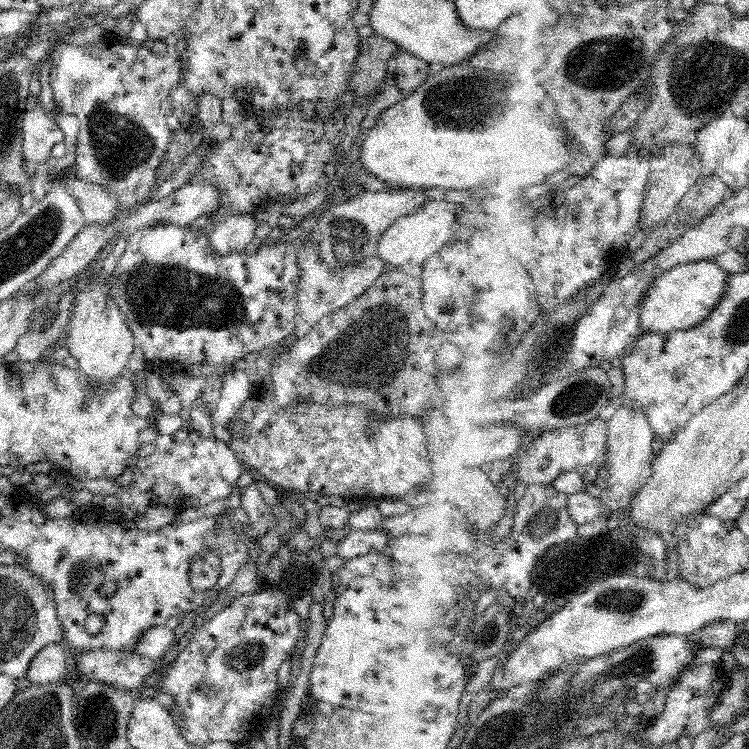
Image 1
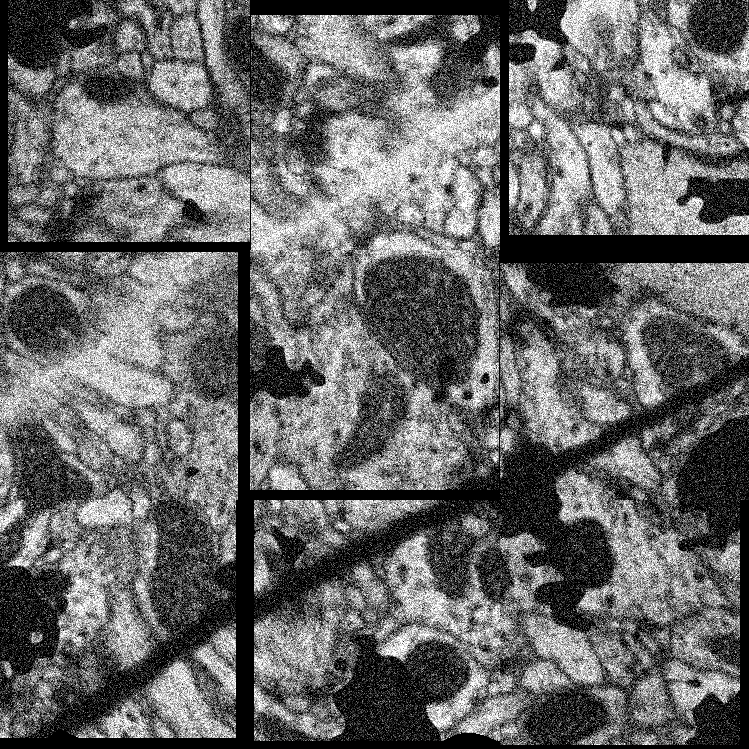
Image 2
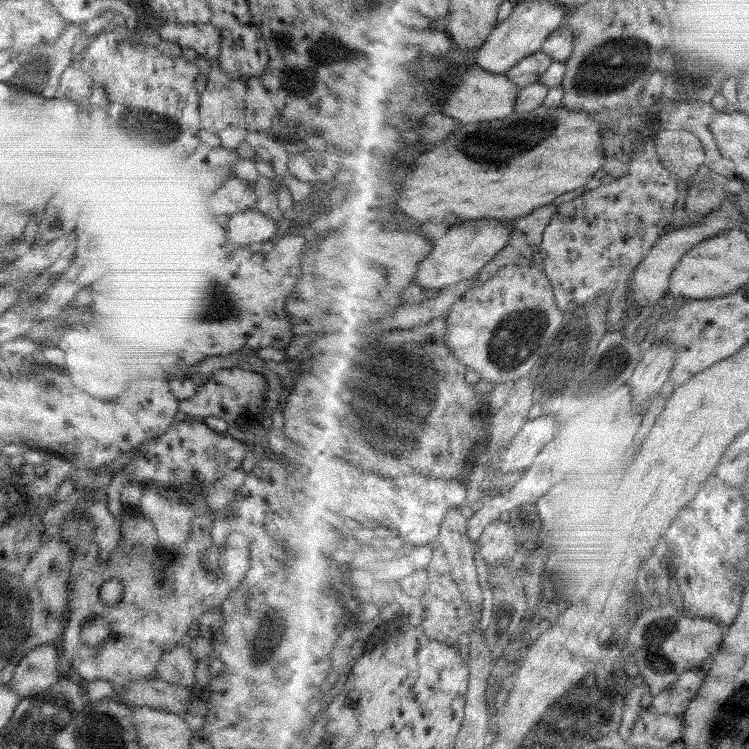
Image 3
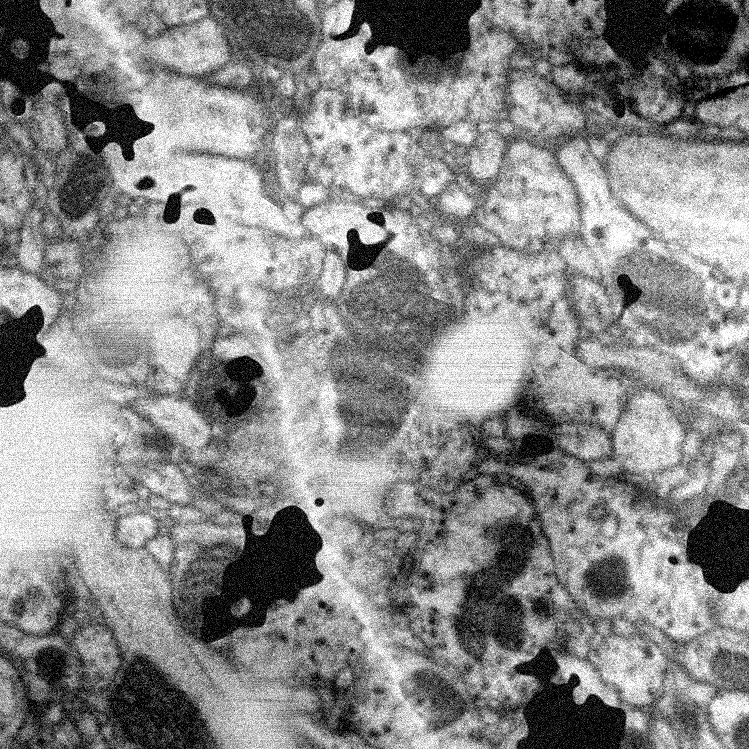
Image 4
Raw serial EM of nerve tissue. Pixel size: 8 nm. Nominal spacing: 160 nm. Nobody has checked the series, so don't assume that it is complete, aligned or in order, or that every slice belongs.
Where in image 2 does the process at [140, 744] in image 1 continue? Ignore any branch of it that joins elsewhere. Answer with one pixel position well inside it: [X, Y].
[554, 640]

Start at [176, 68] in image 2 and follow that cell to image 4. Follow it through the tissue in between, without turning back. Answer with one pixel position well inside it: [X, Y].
[199, 49]

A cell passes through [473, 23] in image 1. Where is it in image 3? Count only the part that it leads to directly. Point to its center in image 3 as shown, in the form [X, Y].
[528, 25]

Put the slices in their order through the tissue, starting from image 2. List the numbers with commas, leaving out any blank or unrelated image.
2, 4, 3, 1

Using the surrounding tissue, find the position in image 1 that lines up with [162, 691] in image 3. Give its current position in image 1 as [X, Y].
[157, 676]

